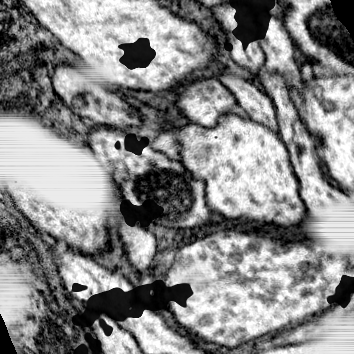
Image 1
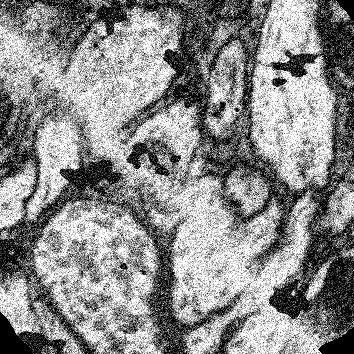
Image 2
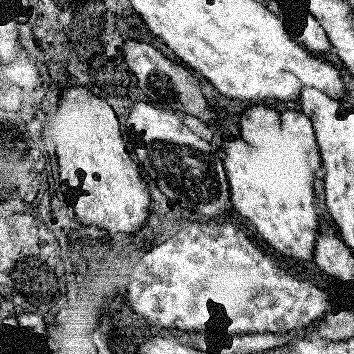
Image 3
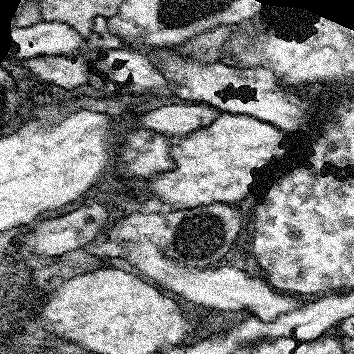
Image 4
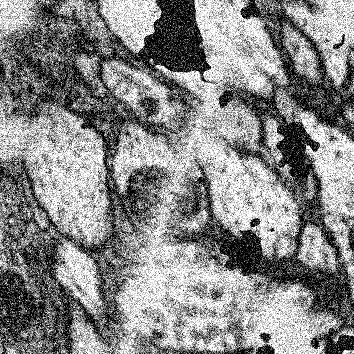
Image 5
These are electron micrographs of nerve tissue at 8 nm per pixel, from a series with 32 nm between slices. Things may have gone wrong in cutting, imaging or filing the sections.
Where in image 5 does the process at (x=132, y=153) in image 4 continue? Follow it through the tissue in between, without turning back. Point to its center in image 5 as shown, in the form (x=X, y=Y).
(x=240, y=126)

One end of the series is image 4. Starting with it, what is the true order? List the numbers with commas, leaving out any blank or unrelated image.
4, 1, 2, 5, 3

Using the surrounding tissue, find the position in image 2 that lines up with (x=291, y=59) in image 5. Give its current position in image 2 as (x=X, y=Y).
(x=337, y=192)

